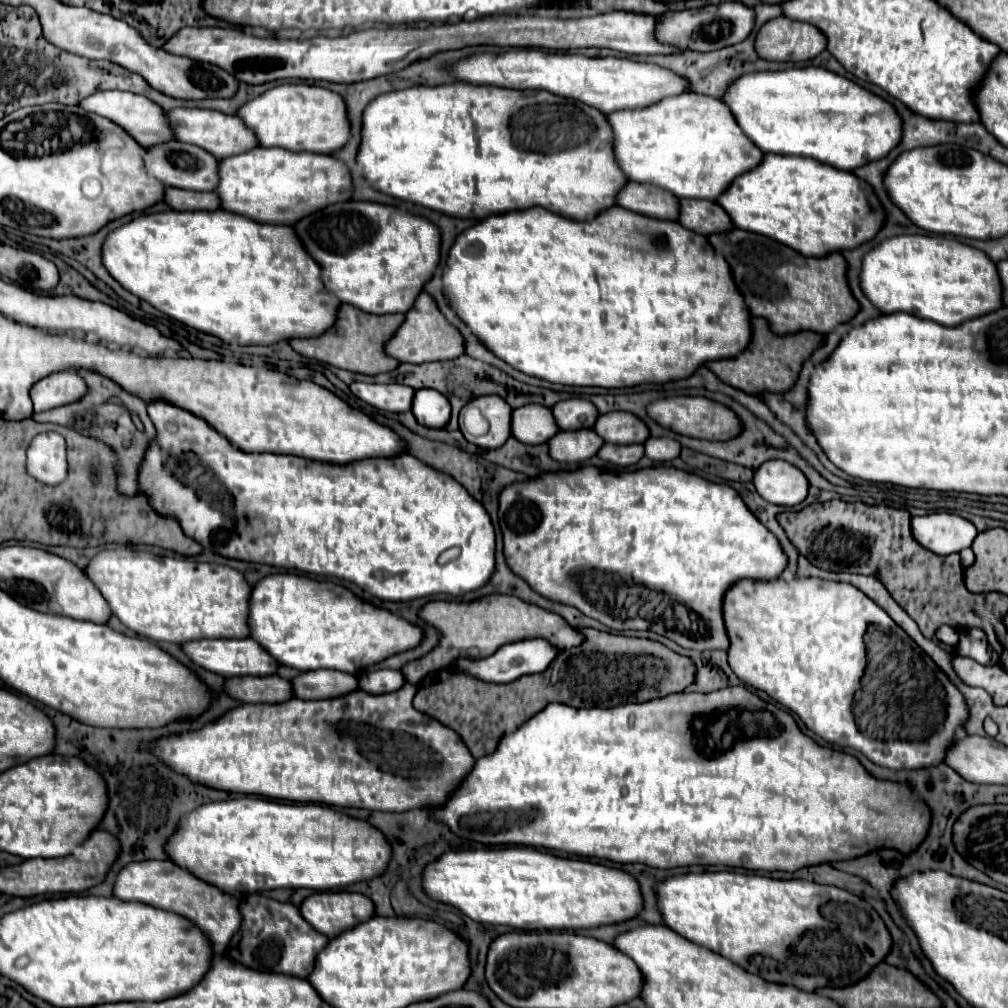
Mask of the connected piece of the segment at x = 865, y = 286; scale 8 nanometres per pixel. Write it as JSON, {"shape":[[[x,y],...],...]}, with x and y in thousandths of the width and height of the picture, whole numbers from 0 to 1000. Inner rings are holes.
{"shape":[[[893,232],[893,234],[885,234],[877,240],[873,240],[869,246],[861,248],[855,256],[855,268],[853,268],[853,284],[855,284],[855,290],[857,294],[875,310],[875,312],[883,312],[883,310],[903,310],[905,313],[911,313],[911,315],[919,315],[919,317],[927,317],[935,323],[950,323],[954,321],[956,317],[960,315],[966,315],[966,313],[976,313],[978,310],[984,310],[986,306],[994,304],[990,302],[990,272],[986,270],[986,260],[972,248],[964,246],[964,244],[958,244],[946,236],[935,236],[935,234],[915,234],[915,232],[907,232],[907,234],[901,234],[901,232]]]}

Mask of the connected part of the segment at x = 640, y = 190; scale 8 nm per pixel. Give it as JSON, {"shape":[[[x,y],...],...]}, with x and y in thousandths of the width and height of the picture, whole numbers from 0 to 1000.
{"shape":[[[621,181],[617,188],[611,192],[611,202],[645,216],[655,218],[673,216],[673,196],[647,183]]]}

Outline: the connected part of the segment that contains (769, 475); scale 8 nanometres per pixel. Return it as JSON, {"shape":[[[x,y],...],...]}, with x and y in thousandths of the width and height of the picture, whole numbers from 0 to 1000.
{"shape":[[[762,456],[748,466],[750,488],[764,500],[790,502],[802,490],[800,472],[778,456]]]}

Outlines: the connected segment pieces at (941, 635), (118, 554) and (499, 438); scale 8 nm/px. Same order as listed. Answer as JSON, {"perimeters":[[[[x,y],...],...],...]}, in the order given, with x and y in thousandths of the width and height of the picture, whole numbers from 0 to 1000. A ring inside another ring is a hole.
{"perimeters":[[[[933,621],[929,627],[929,633],[940,641],[950,641],[950,625],[946,625],[944,621]]],[[[117,542],[99,546],[83,563],[83,569],[101,587],[111,611],[143,633],[179,639],[179,635],[244,633],[248,629],[244,627],[244,591],[248,589],[248,581],[244,579],[242,571],[228,562],[157,552],[145,546],[135,546],[131,542]]],[[[476,393],[470,395],[466,401],[476,405],[478,413],[486,419],[486,427],[482,433],[462,433],[462,437],[476,444],[496,444],[506,433],[508,405],[496,393]]]]}

